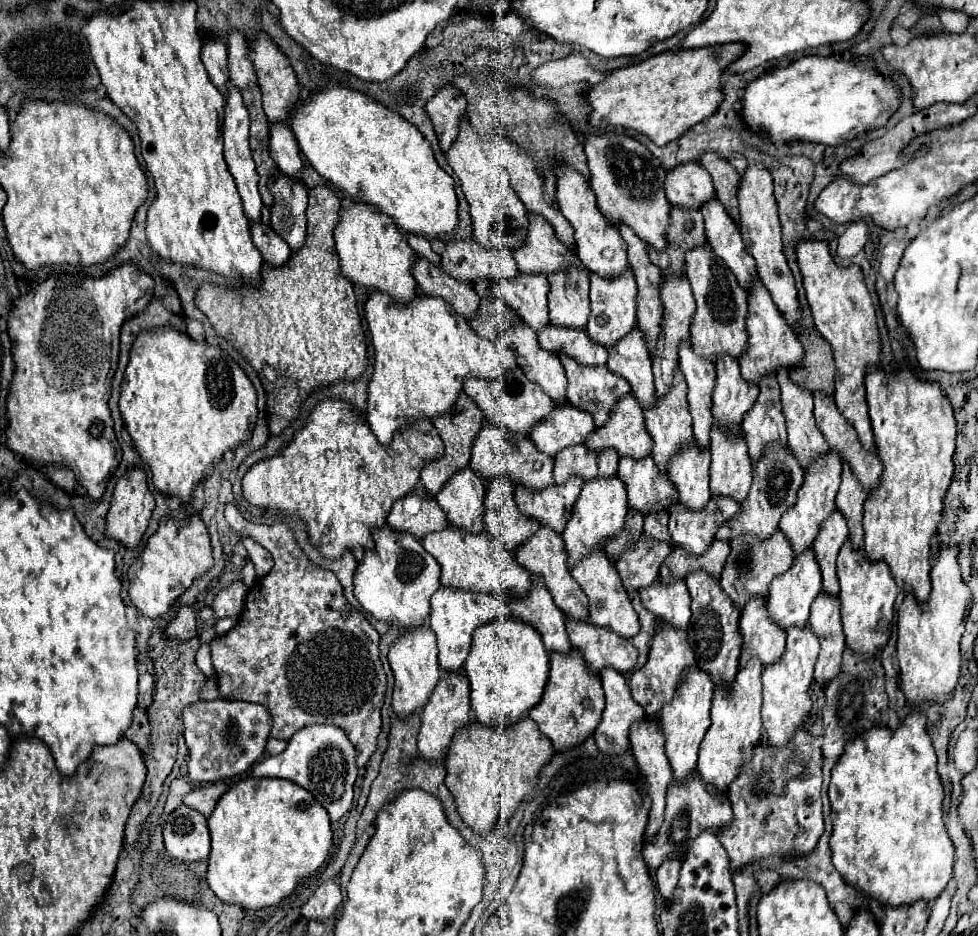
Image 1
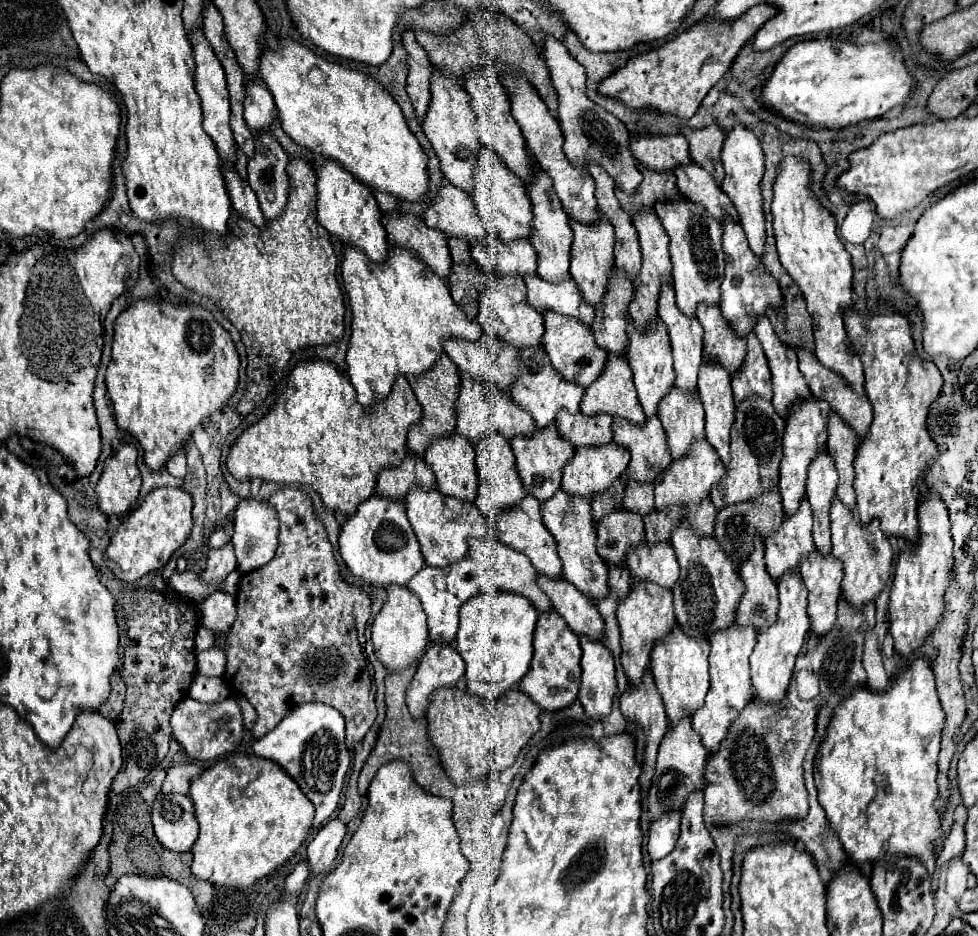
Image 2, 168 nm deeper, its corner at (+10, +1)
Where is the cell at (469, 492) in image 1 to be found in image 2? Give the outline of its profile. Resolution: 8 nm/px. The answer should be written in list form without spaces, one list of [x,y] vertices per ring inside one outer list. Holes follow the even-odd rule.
[[[460,435],[438,439],[430,445],[424,461],[436,477],[436,487],[446,497],[474,503],[478,481],[474,465],[474,447]]]

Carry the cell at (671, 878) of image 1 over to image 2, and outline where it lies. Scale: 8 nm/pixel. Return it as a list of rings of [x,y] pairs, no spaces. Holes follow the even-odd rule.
[[[680,813],[664,815],[660,821],[652,823],[648,839],[650,861],[660,861],[668,853],[672,853],[678,835],[680,835]]]

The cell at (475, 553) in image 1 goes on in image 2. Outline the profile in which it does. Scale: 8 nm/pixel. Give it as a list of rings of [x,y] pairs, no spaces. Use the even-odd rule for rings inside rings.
[[[414,487],[406,497],[406,509],[408,521],[420,543],[422,555],[430,567],[446,569],[448,565],[462,561],[464,557],[468,557],[468,537],[486,539],[492,533],[488,521],[484,521],[484,517],[474,505],[464,503],[460,499],[444,497],[436,489],[424,491],[420,487]]]

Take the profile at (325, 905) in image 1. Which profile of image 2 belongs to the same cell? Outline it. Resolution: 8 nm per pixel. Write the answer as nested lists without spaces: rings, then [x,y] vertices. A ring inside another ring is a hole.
[[[340,819],[328,821],[318,835],[308,845],[308,865],[310,865],[310,877],[326,875],[336,859],[336,851],[346,835],[346,827]]]

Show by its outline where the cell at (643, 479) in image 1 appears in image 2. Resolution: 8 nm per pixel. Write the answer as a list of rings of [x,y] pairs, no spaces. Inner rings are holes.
[[[658,417],[646,421],[644,427],[634,427],[624,419],[616,419],[612,429],[614,443],[630,453],[630,463],[626,469],[626,477],[630,481],[654,483],[656,477],[668,469],[668,463],[672,463]]]

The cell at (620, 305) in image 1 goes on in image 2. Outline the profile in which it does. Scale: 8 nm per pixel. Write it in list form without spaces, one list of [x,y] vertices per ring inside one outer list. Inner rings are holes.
[[[600,215],[600,221],[594,225],[582,225],[578,221],[572,221],[572,231],[574,231],[574,243],[572,243],[572,261],[570,261],[570,275],[576,281],[580,289],[580,297],[592,305],[598,307],[606,295],[608,283],[612,279],[612,269],[614,269],[614,229],[606,221],[604,215]]]

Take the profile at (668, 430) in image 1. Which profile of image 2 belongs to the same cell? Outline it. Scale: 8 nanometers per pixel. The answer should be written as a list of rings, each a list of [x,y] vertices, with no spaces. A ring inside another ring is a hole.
[[[632,321],[628,327],[628,337],[630,337],[628,361],[634,371],[634,385],[638,389],[638,399],[640,399],[640,405],[642,405],[646,417],[654,417],[658,413],[658,403],[660,403],[660,399],[664,399],[668,395],[668,391],[674,385],[674,377],[676,377],[674,367],[672,367],[672,351],[670,351],[668,331],[662,321],[658,321],[658,325],[654,325],[654,327],[656,329],[652,329],[652,333],[650,331],[640,333]]]

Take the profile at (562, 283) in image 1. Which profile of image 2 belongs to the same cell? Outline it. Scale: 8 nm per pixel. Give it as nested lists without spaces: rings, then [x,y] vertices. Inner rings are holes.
[[[536,169],[536,181],[528,187],[528,195],[534,211],[534,235],[532,247],[538,255],[538,275],[548,283],[570,281],[570,251],[572,251],[572,227],[568,223],[568,215],[562,211],[562,205],[552,189],[552,181],[546,177],[542,169]]]

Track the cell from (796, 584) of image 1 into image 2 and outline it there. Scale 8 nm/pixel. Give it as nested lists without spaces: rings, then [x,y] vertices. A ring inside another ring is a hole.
[[[804,499],[794,517],[784,517],[782,527],[766,537],[766,569],[774,583],[788,571],[798,569],[800,561],[814,551],[812,541],[812,511]]]

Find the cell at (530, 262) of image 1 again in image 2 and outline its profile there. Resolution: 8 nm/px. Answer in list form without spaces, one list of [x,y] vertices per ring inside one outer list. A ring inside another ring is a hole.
[[[484,147],[480,157],[478,157],[478,167],[476,167],[476,187],[472,193],[472,201],[478,211],[488,211],[494,217],[494,229],[500,237],[500,241],[510,243],[510,241],[520,241],[526,239],[530,241],[534,233],[534,213],[532,213],[532,201],[528,197],[528,191],[524,183],[514,177],[506,165],[500,161],[500,155],[494,153],[492,147]]]

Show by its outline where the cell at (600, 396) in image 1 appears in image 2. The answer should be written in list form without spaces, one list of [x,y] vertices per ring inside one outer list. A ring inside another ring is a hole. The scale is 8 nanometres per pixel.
[[[544,313],[544,349],[554,365],[554,369],[566,379],[572,381],[576,385],[580,385],[582,389],[588,389],[590,383],[594,383],[600,373],[606,367],[608,361],[608,353],[604,353],[602,349],[598,349],[592,333],[588,329],[584,329],[584,325],[576,319],[568,319],[556,313]]]

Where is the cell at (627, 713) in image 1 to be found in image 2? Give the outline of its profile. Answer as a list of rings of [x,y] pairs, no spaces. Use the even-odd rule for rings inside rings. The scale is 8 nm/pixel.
[[[580,637],[582,647],[582,685],[580,703],[590,719],[604,719],[612,711],[612,699],[616,695],[614,657],[612,651],[588,637]]]

